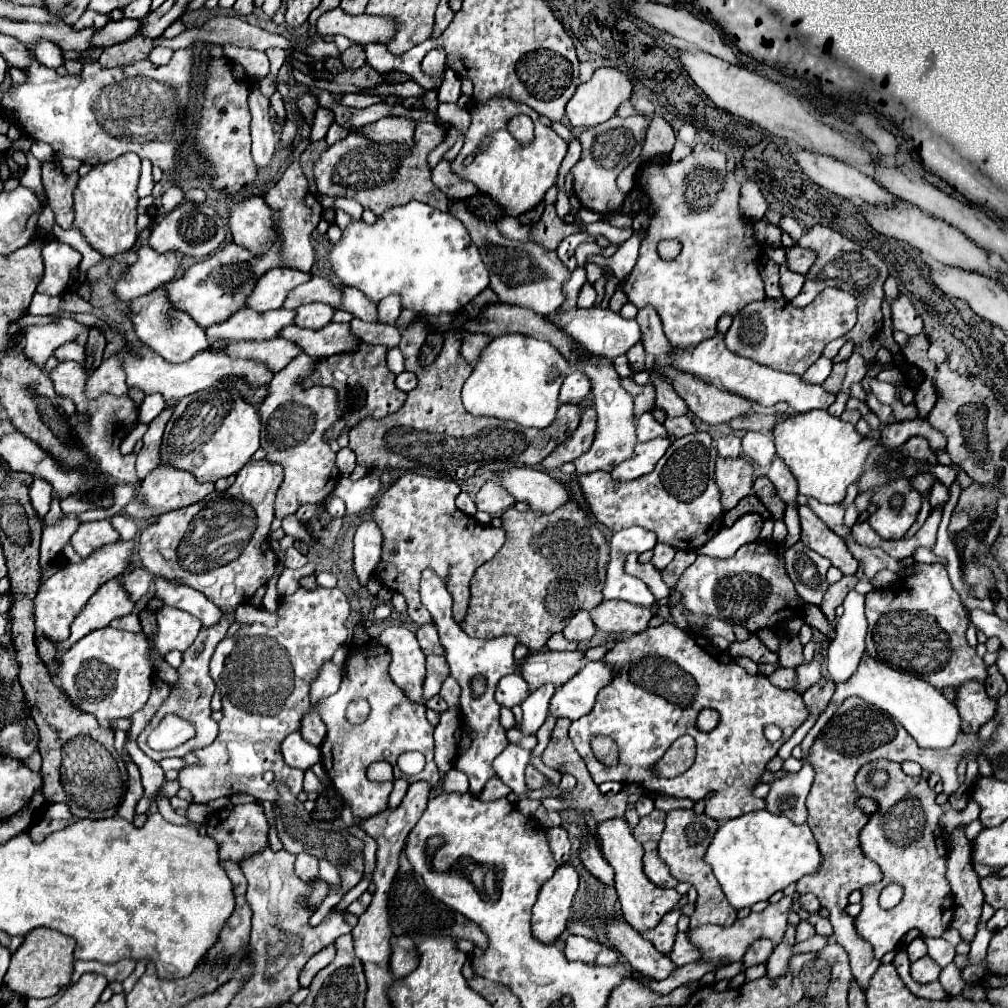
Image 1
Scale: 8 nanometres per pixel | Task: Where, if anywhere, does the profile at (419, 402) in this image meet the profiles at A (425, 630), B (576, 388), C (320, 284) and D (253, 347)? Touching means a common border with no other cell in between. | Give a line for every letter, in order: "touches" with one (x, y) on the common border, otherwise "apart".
A: apart
B: touches (571, 404)
C: apart
D: apart

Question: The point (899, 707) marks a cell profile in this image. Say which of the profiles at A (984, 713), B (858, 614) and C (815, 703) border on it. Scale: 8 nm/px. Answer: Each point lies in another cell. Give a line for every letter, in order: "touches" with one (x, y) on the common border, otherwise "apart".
A: touches (960, 716)
B: touches (854, 671)
C: touches (834, 692)

